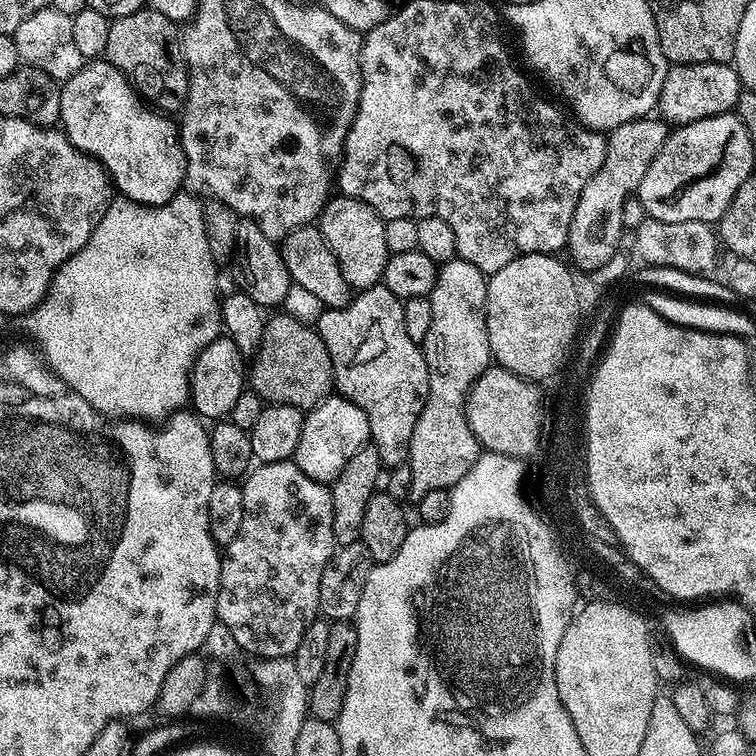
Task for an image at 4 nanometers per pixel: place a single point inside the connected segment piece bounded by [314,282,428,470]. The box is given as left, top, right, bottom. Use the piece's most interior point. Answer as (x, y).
(375, 364)

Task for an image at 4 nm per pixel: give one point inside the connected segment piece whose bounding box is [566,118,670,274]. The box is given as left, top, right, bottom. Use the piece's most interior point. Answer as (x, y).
(594, 235)

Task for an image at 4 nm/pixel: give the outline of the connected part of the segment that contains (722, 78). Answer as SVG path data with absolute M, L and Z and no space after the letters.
M731 63L673 64L662 82L658 112L672 126L698 122L707 116L732 112L741 91L740 75Z

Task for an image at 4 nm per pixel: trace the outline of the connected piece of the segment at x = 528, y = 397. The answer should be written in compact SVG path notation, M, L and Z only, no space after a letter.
M489 366L468 392L466 405L470 430L474 430L481 449L503 456L529 457L532 444L535 444L536 424L539 421L536 406L539 392L541 389L533 381L523 380L505 368Z

